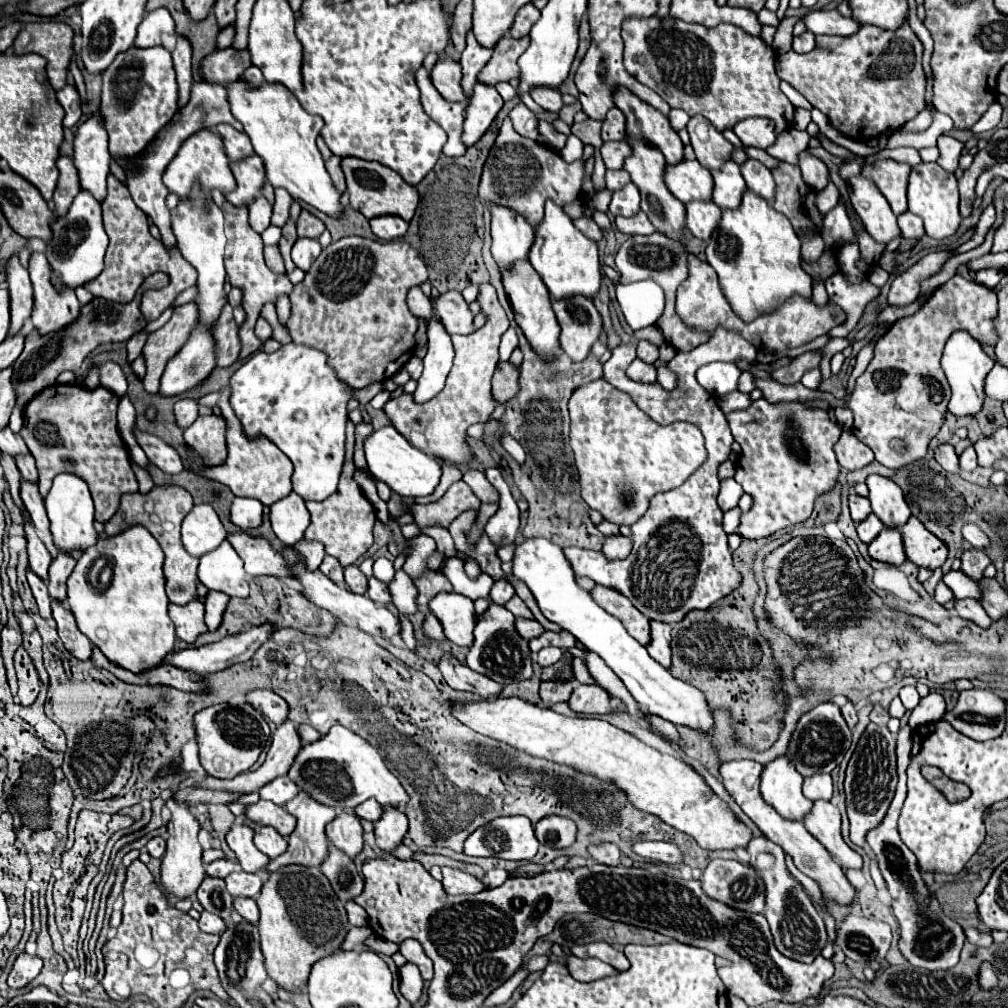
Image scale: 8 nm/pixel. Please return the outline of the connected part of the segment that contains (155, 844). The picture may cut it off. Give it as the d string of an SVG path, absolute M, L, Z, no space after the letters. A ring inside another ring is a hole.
M153 837L153 839L147 843L147 853L149 853L151 857L161 859L163 853L165 853L165 841L163 841L161 837Z

